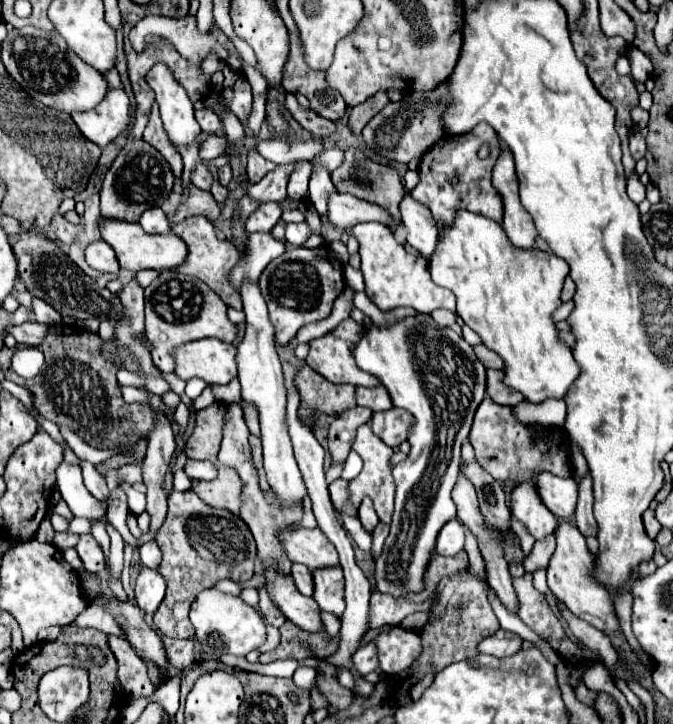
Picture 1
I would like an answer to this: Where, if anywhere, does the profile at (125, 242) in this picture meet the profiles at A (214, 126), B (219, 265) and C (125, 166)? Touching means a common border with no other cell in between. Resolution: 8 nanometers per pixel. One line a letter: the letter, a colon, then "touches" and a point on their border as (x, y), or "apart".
A: apart
B: touches (186, 249)
C: touches (120, 219)

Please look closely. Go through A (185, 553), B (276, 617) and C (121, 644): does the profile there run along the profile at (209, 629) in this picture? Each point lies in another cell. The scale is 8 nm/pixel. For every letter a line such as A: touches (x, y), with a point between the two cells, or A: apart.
A: touches (191, 607)
B: touches (261, 615)
C: apart

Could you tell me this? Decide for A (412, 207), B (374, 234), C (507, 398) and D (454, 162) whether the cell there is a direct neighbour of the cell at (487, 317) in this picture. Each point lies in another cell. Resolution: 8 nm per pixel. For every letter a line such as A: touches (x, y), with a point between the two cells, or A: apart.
A: touches (433, 250)
B: touches (441, 285)
C: touches (511, 387)
D: touches (472, 212)

